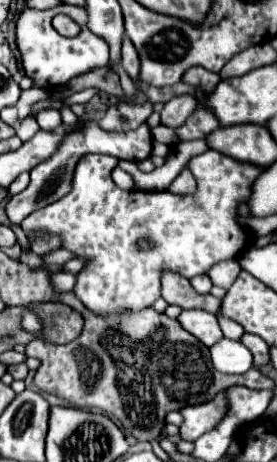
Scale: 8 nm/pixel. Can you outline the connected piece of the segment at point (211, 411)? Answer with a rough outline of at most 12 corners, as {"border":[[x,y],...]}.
{"border":[[226,391],[180,409],[180,439],[194,443],[228,411]]}

